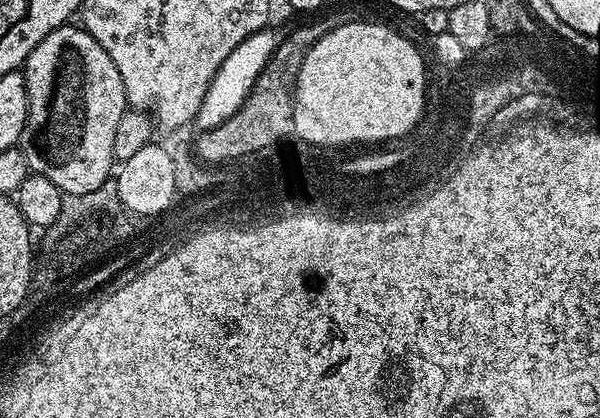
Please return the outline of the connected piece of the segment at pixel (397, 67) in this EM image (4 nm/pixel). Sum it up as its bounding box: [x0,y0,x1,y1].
[294,19,428,150]

